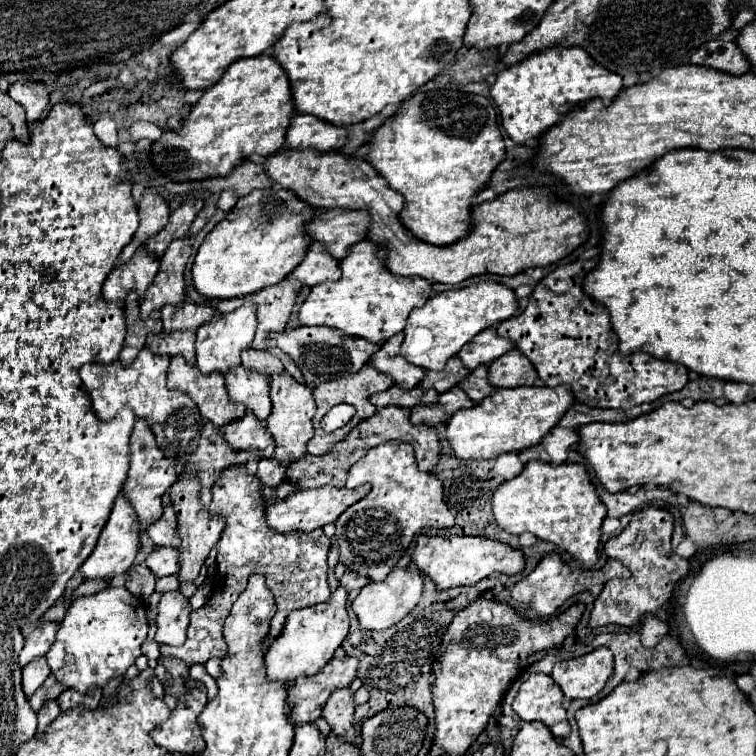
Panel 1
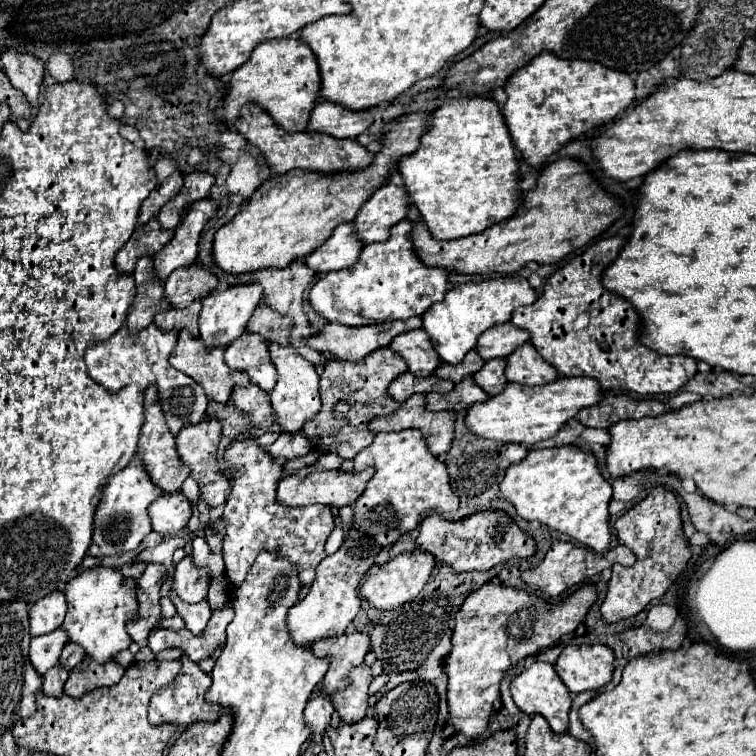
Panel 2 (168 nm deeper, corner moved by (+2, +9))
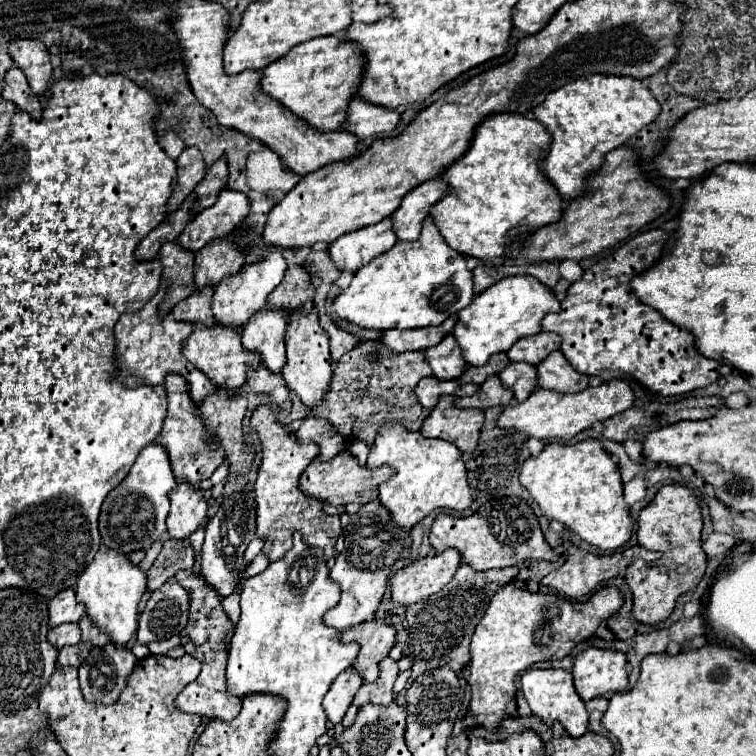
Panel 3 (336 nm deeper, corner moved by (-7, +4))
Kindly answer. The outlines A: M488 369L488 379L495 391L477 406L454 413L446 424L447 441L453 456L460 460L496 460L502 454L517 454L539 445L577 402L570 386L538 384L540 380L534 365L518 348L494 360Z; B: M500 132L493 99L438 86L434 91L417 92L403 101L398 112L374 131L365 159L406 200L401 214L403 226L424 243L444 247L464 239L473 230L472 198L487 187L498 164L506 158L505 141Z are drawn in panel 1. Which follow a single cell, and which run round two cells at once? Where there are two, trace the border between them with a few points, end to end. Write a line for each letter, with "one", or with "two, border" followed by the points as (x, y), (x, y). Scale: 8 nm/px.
A: two, border (538, 384), (513, 388), (495, 388)
B: one

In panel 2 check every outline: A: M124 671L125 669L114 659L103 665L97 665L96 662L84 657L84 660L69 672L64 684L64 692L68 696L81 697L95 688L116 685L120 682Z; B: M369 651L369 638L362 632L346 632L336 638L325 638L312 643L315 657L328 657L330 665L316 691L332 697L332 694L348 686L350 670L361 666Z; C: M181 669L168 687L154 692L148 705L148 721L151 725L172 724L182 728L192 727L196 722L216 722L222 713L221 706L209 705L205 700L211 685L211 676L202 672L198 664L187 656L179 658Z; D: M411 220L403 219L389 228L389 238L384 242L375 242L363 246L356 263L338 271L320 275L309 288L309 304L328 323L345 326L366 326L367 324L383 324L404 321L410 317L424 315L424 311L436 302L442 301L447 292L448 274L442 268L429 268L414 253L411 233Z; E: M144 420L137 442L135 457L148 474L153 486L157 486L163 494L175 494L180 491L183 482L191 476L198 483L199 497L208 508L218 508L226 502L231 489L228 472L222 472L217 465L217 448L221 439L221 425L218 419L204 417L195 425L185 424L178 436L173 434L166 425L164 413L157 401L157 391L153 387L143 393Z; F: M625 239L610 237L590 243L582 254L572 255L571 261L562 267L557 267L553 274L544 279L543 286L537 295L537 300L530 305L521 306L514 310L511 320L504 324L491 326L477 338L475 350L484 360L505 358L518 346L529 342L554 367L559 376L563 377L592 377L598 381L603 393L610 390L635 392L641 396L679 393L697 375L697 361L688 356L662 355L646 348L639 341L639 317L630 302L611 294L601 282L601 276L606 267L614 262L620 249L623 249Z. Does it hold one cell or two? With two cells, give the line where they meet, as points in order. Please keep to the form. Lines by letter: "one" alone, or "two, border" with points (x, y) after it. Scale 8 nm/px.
A: one
B: one
C: one
D: one
E: two, border (175, 437), (177, 456), (188, 469), (189, 475)
F: two, border (509, 321), (525, 329), (529, 333), (529, 341)

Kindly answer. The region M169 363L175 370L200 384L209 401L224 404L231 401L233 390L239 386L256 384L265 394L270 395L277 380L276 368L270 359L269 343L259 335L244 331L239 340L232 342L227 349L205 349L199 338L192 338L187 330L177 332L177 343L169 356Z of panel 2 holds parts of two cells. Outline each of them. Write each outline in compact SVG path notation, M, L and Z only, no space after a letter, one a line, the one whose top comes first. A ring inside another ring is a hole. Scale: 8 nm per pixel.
M187 330L177 332L176 347L169 356L169 363L175 370L184 372L186 376L200 384L209 401L219 404L231 401L231 395L236 387L251 384L245 373L226 365L225 349L205 349L204 343L199 338L192 338Z
M244 331L239 340L225 349L225 362L229 368L245 373L251 384L270 395L277 380L277 371L270 359L269 343L264 338Z

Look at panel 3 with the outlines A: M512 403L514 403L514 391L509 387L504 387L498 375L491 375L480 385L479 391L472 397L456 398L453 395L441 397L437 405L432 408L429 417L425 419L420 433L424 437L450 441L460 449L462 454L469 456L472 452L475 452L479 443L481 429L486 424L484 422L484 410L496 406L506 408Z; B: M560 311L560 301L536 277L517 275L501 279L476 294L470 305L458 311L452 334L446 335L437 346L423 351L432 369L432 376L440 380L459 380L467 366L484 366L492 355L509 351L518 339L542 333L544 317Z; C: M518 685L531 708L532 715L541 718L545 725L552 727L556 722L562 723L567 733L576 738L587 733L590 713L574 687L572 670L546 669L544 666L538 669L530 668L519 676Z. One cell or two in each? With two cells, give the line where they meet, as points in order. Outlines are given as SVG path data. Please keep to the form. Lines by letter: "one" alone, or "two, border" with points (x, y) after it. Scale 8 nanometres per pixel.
A: two, border (456, 398), (455, 404), (457, 406), (476, 407), (483, 410)
B: two, border (452, 333), (461, 349), (468, 365)
C: one

